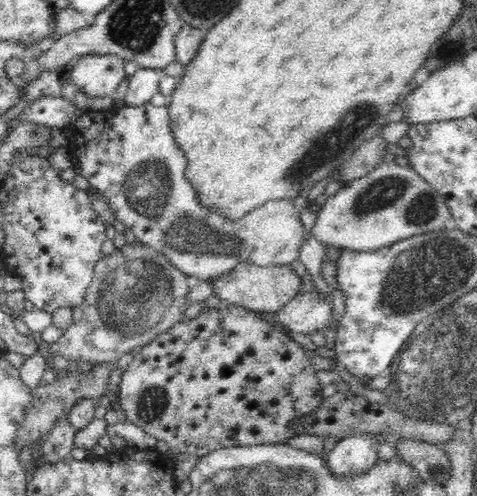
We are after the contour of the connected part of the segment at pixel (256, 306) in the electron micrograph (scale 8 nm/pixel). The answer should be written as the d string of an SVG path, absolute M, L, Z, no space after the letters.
M244 261L235 266L232 270L222 274L221 277L211 279L215 286L215 296L221 298L225 304L243 306L252 311L269 312L274 313L280 310L285 304L288 304L290 300L297 296L298 288L301 288L301 278L298 277L296 271L290 264L283 265L266 265L258 266L250 261Z

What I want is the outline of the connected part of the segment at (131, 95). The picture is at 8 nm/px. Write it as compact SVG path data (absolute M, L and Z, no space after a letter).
M139 68L128 80L125 103L128 106L149 104L153 94L158 92L162 74L157 69Z

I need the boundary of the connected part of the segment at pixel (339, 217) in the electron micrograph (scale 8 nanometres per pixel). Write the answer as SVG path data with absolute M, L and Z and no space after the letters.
M391 160L380 163L370 174L356 178L348 185L342 185L335 195L328 197L317 212L311 232L324 246L333 246L340 252L342 249L370 252L403 238L446 229L451 226L451 218L452 211L438 189L422 179L418 172L408 167L408 164L400 160Z

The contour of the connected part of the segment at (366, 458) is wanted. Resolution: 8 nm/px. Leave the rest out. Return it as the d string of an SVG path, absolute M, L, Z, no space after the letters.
M352 434L352 436L344 436L337 441L338 444L328 453L327 459L332 475L340 479L356 477L368 473L377 464L377 450L380 444L376 441L374 434Z

